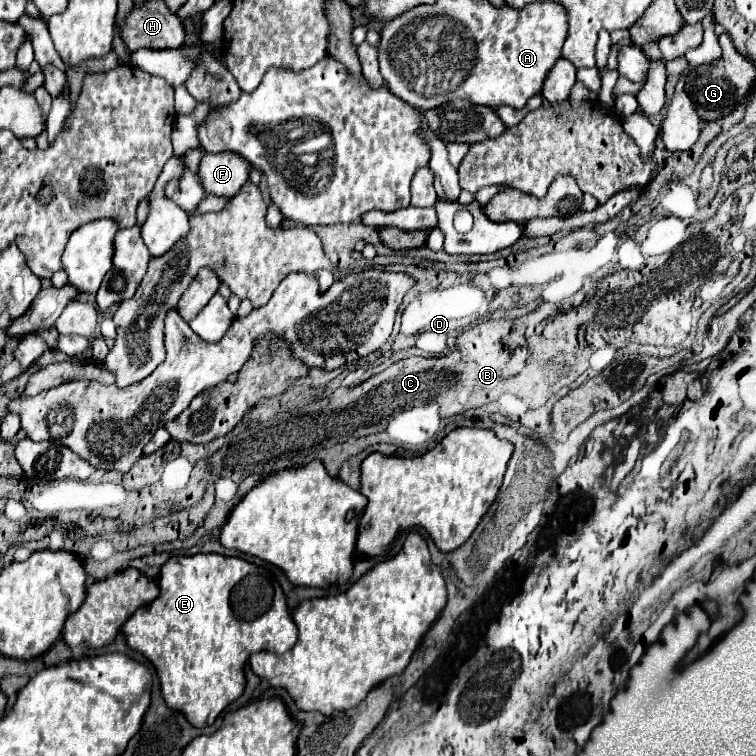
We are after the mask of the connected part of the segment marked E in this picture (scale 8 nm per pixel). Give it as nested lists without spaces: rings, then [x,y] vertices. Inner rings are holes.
[[[220,554],[170,556],[160,568],[156,584],[160,588],[158,598],[136,610],[128,622],[124,622],[122,632],[126,644],[154,664],[164,702],[182,712],[196,728],[214,724],[218,714],[242,694],[246,686],[244,664],[248,662],[250,654],[262,650],[284,654],[296,644],[298,630],[288,612],[280,584],[272,574],[258,570],[254,564],[242,558],[226,558]],[[246,578],[252,578],[252,586],[248,586],[252,590],[236,590],[236,586],[246,582]]]

